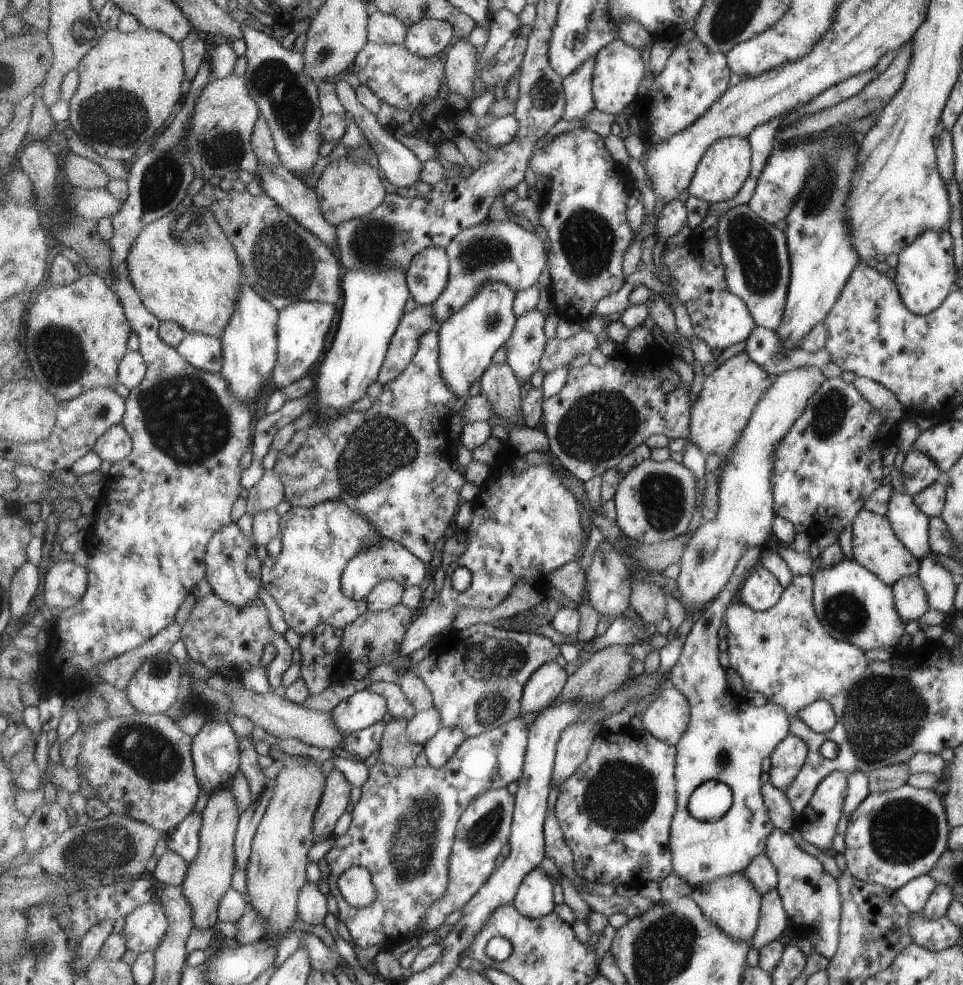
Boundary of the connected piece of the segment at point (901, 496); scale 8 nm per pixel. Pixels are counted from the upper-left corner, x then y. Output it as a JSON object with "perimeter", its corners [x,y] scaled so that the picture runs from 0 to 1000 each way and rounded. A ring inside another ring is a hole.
{"perimeter":[[[927,497],[922,510],[920,525],[937,554],[953,569],[966,561],[965,526],[950,514],[944,501]]]}

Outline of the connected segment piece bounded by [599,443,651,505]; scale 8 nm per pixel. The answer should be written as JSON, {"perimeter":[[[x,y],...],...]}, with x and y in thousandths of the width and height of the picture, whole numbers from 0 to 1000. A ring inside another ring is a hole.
{"perimeter":[[[664,451],[655,461],[651,461],[641,473],[632,475],[628,481],[624,481],[622,511],[625,513],[633,507],[638,507],[641,494],[653,478],[658,476],[666,468],[676,464],[676,457],[668,451]]]}

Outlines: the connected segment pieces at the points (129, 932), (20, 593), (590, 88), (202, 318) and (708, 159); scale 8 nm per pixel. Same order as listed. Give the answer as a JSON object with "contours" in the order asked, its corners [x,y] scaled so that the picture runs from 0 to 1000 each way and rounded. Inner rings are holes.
{"contours":[[[[154,916],[143,920],[131,930],[128,948],[133,954],[133,962],[143,970],[162,964],[168,959],[177,933],[167,916]]],[[[29,570],[16,582],[10,607],[13,627],[22,627],[28,623],[28,619],[30,619],[32,611],[35,611],[34,607],[40,599],[43,588],[45,588],[45,584],[40,577]]],[[[619,57],[611,59],[597,73],[586,79],[588,113],[585,117],[587,128],[607,123],[607,118],[619,110],[617,98],[617,69]]],[[[186,208],[169,221],[155,226],[136,251],[134,276],[137,287],[151,311],[169,326],[182,326],[196,338],[209,338],[231,345],[234,334],[245,316],[251,289],[251,267],[244,249],[236,240],[227,222],[213,210]]],[[[753,139],[747,141],[733,154],[730,162],[726,165],[721,184],[717,187],[714,195],[717,199],[723,199],[738,207],[748,206],[762,199],[775,187],[781,174],[781,148],[778,140]]]]}

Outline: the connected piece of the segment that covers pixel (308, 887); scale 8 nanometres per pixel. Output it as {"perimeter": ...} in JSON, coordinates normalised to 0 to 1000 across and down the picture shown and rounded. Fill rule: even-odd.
{"perimeter":[[[319,895],[309,914],[310,932],[319,938],[335,938],[340,924],[340,910],[331,904],[330,895]]]}

